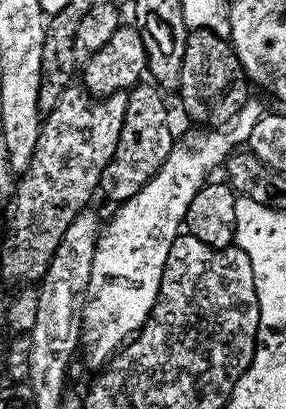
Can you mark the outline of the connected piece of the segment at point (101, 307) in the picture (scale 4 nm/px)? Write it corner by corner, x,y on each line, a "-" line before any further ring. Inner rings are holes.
251,96
227,124
216,128
189,128
193,130
174,141
167,160
163,160
149,183
120,203
114,209
117,211
113,219
104,223
91,263
79,345
80,353
85,353
85,362
93,372
100,371
149,319
157,303
167,252
171,252
171,244
182,233
185,213
191,200
195,200
195,192
205,185
216,166
217,169
224,167
225,159
248,143
255,124
266,113
267,107
257,96

